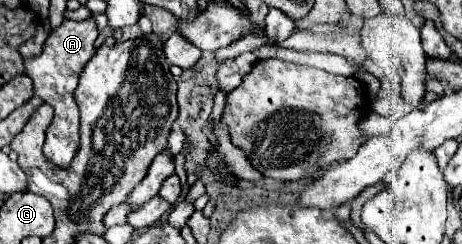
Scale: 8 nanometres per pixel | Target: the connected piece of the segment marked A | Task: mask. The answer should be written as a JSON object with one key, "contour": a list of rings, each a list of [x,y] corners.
{"contour":[[[89,16],[87,20],[81,20],[81,22],[63,20],[61,26],[55,28],[49,34],[49,38],[45,40],[41,56],[25,60],[27,76],[33,80],[33,86],[35,86],[35,96],[43,98],[43,102],[47,102],[55,108],[55,118],[47,130],[47,140],[45,140],[43,152],[53,164],[57,164],[61,168],[69,166],[69,162],[73,160],[73,156],[77,152],[79,110],[77,110],[77,102],[73,98],[73,90],[77,88],[83,66],[95,54],[95,40],[97,40],[97,24],[95,24],[93,16]]]}

